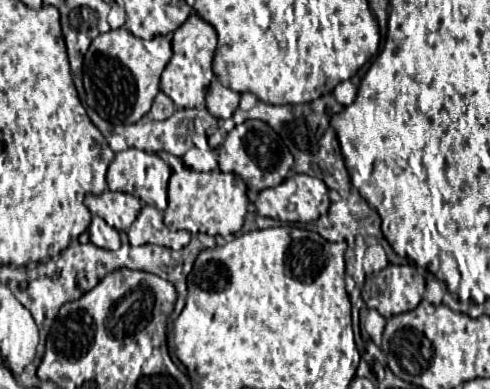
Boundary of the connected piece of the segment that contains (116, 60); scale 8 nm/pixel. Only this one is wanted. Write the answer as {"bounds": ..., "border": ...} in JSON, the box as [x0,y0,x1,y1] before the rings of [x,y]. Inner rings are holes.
{"bounds":[84,29,173,125],"border":[[[110,29],[108,33],[98,35],[84,57],[84,89],[86,103],[108,123],[112,125],[132,125],[142,119],[154,97],[160,91],[160,73],[173,55],[172,36],[157,36],[154,41],[154,53],[150,53],[142,39],[134,37],[128,29]]]}

